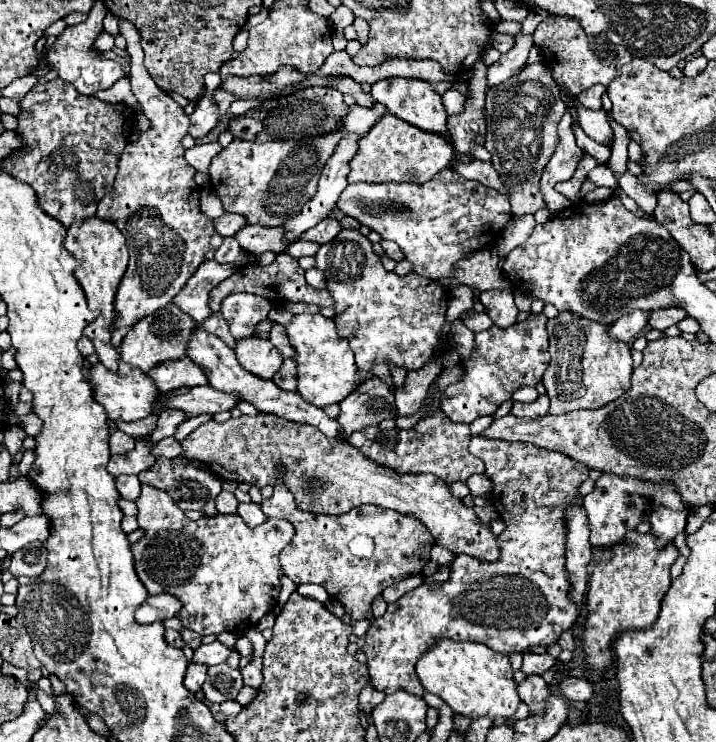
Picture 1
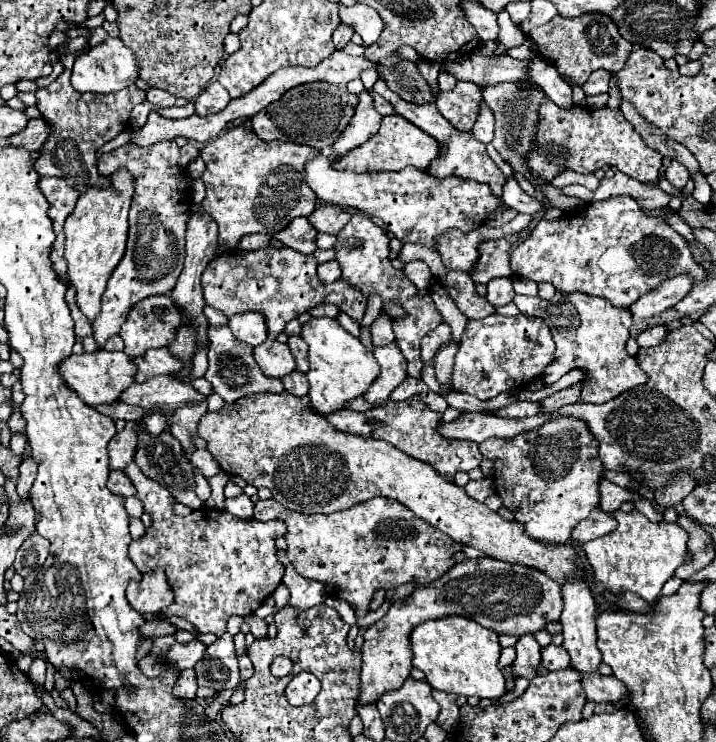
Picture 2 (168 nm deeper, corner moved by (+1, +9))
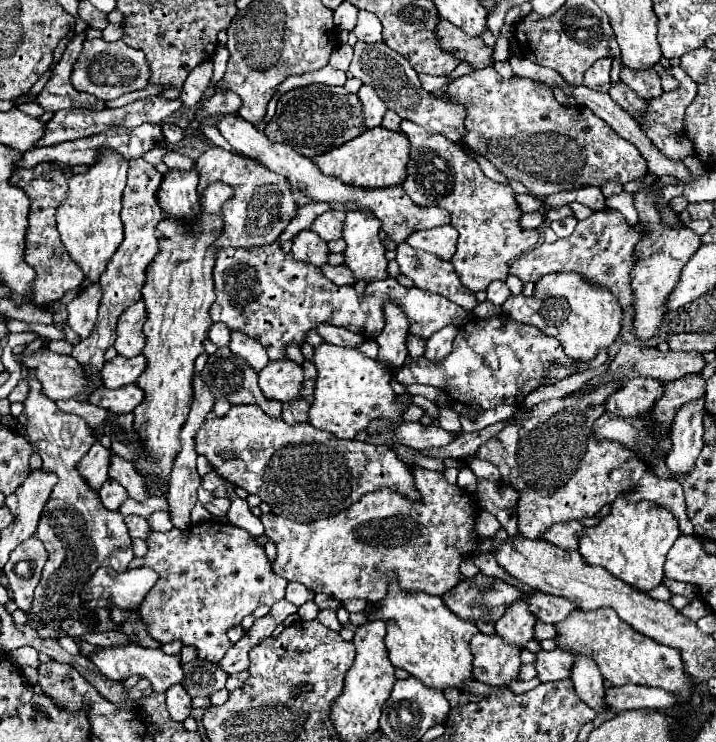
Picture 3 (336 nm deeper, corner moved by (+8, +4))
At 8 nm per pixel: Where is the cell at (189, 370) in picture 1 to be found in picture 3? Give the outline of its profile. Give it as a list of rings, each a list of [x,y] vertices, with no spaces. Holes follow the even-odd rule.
[[[116,355],[112,361],[108,361],[102,369],[102,381],[108,389],[118,389],[128,383],[136,383],[142,371],[146,369],[148,361],[144,355],[136,355],[132,359]]]

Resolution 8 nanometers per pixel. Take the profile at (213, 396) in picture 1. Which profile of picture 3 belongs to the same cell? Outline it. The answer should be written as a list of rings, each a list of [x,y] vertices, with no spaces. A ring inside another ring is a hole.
[[[126,385],[120,389],[104,387],[102,391],[96,391],[90,397],[90,403],[104,407],[110,413],[124,415],[124,413],[132,413],[144,401],[144,397],[146,397],[146,393],[138,385]]]

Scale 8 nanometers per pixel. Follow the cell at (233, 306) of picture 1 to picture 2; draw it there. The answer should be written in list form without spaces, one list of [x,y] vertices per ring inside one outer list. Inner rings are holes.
[[[257,312],[235,314],[233,318],[229,318],[229,328],[237,340],[241,340],[249,346],[259,346],[261,342],[267,340],[265,318]]]

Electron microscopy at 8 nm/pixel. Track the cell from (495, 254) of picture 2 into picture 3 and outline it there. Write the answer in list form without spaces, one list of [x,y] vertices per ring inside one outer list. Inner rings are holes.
[[[402,121],[400,129],[402,129],[402,133],[406,133],[410,137],[410,143],[412,143],[412,153],[410,153],[410,163],[408,163],[408,179],[402,183],[402,189],[408,191],[410,199],[414,199],[414,203],[436,205],[436,207],[450,211],[452,225],[460,233],[458,249],[452,259],[452,265],[454,265],[460,281],[474,293],[484,291],[496,279],[506,281],[508,267],[510,267],[508,261],[516,259],[516,255],[530,251],[538,243],[538,231],[522,231],[518,225],[518,219],[522,213],[516,207],[514,189],[510,185],[488,179],[480,171],[478,163],[460,145],[450,143],[446,137],[430,135],[428,131],[422,131],[422,127],[418,127],[410,121]]]

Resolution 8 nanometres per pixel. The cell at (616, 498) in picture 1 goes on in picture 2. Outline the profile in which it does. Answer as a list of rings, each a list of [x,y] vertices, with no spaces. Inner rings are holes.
[[[597,508],[597,510],[593,510],[593,514],[589,518],[585,518],[583,522],[579,522],[573,528],[571,538],[583,544],[587,540],[593,540],[593,538],[599,538],[603,534],[609,534],[615,528],[617,528],[617,522],[609,514],[601,512],[601,508]]]

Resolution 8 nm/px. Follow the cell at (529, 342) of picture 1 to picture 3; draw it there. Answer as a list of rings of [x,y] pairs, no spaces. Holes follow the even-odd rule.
[[[500,315],[494,319],[468,319],[466,323],[462,323],[462,327],[458,327],[458,335],[454,339],[454,351],[442,361],[442,363],[428,363],[428,359],[420,357],[418,361],[412,361],[410,357],[406,357],[406,363],[396,369],[396,379],[398,383],[406,385],[406,383],[420,383],[420,385],[432,385],[438,387],[442,391],[446,391],[454,401],[458,403],[476,403],[482,409],[492,409],[494,405],[506,403],[506,405],[520,405],[524,401],[524,397],[534,391],[540,385],[548,385],[548,383],[556,383],[568,375],[572,375],[572,359],[566,359],[560,343],[554,337],[544,335],[538,327],[532,325],[522,325],[514,319],[510,319],[508,315]]]

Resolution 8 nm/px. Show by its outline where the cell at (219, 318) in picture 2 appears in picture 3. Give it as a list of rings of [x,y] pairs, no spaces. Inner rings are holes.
[[[212,323],[212,327],[208,329],[208,339],[214,345],[218,345],[218,347],[228,345],[228,341],[230,341],[230,329],[224,323]]]

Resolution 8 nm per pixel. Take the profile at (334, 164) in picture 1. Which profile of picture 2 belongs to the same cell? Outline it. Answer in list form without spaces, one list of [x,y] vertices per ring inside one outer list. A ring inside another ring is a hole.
[[[365,90],[359,94],[359,106],[355,110],[353,120],[349,122],[349,126],[345,128],[345,132],[341,134],[341,138],[331,146],[331,154],[329,160],[335,160],[337,156],[349,152],[353,146],[363,144],[365,140],[369,140],[381,126],[381,114],[375,110],[373,106],[373,98],[371,94]]]

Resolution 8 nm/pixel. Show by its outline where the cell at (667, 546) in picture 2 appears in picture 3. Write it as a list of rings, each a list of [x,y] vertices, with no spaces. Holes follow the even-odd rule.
[[[618,497],[612,511],[596,527],[586,527],[586,531],[582,531],[578,551],[588,565],[600,565],[614,577],[632,583],[634,589],[646,593],[662,583],[666,553],[678,537],[678,521],[670,511],[652,501],[628,503]]]

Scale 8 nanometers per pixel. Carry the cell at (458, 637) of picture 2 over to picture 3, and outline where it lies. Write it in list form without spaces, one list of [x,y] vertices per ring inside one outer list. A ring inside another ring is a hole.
[[[396,585],[390,587],[388,595],[378,601],[378,609],[368,609],[368,619],[390,619],[386,633],[386,647],[390,653],[390,661],[394,667],[406,669],[412,677],[420,679],[430,689],[446,689],[456,687],[464,691],[464,683],[468,679],[474,681],[472,675],[472,651],[470,639],[478,635],[478,627],[474,623],[466,623],[458,619],[440,597],[424,595],[424,593],[404,593]]]

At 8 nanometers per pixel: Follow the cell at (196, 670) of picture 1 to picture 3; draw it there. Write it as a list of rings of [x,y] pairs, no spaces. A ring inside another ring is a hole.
[[[180,683],[168,687],[168,691],[166,691],[166,707],[168,707],[168,713],[170,713],[170,717],[174,721],[184,721],[190,715],[190,709],[192,709],[190,695],[186,693],[186,687],[182,687]]]

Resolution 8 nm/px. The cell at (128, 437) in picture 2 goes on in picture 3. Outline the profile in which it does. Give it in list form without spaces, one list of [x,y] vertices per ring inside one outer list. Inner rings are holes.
[[[98,441],[90,447],[88,455],[82,457],[82,463],[78,463],[78,471],[82,471],[82,477],[90,483],[90,487],[98,489],[108,479],[108,467],[110,467],[110,449],[102,447]]]

